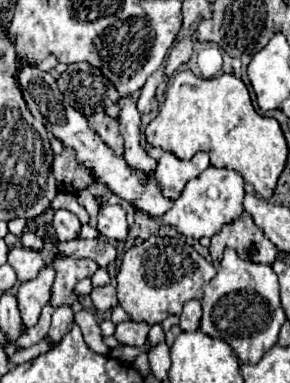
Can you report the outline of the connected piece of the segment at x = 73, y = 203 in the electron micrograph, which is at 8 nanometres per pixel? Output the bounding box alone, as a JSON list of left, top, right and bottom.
[48,191,89,225]

